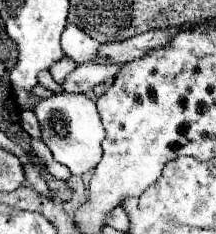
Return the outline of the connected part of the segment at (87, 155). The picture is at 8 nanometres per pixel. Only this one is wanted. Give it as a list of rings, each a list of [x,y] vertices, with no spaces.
[[[67,93],[67,95],[53,95],[49,99],[37,101],[33,105],[33,111],[37,113],[39,125],[41,125],[41,135],[49,151],[53,153],[55,161],[61,165],[69,167],[73,175],[85,175],[91,171],[99,159],[101,159],[101,139],[105,137],[105,129],[101,125],[101,117],[97,113],[95,101],[77,95],[77,93]]]

